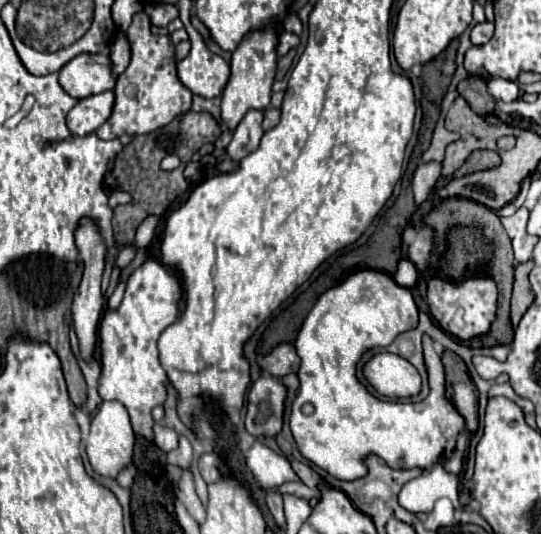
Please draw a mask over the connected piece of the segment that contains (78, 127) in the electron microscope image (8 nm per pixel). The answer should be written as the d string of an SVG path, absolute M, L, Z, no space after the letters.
M100 92L76 102L76 106L68 112L66 124L72 134L88 134L102 126L114 106L114 92Z

